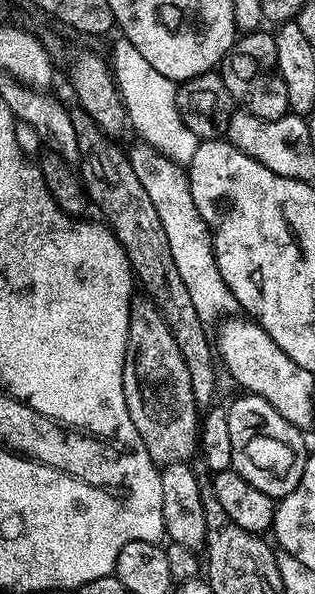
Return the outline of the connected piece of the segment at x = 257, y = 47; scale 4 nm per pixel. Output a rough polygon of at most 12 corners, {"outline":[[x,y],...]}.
{"outline":[[247,31],[223,58],[234,104],[261,119],[288,116],[270,32]]}

